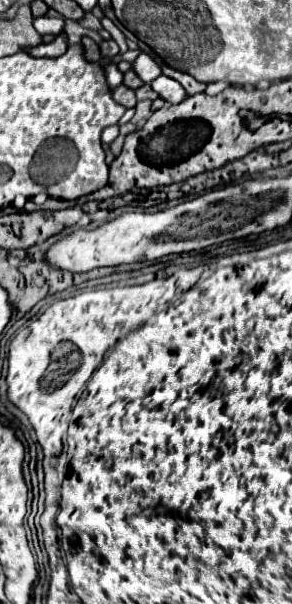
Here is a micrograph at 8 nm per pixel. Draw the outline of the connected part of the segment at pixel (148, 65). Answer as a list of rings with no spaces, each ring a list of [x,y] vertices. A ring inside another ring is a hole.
[[[141,53],[141,55],[137,57],[137,61],[133,63],[133,69],[135,69],[135,73],[141,77],[141,81],[145,81],[145,83],[151,83],[155,77],[161,75],[161,67],[159,67],[157,61],[155,61],[151,55],[147,55],[147,53]]]

